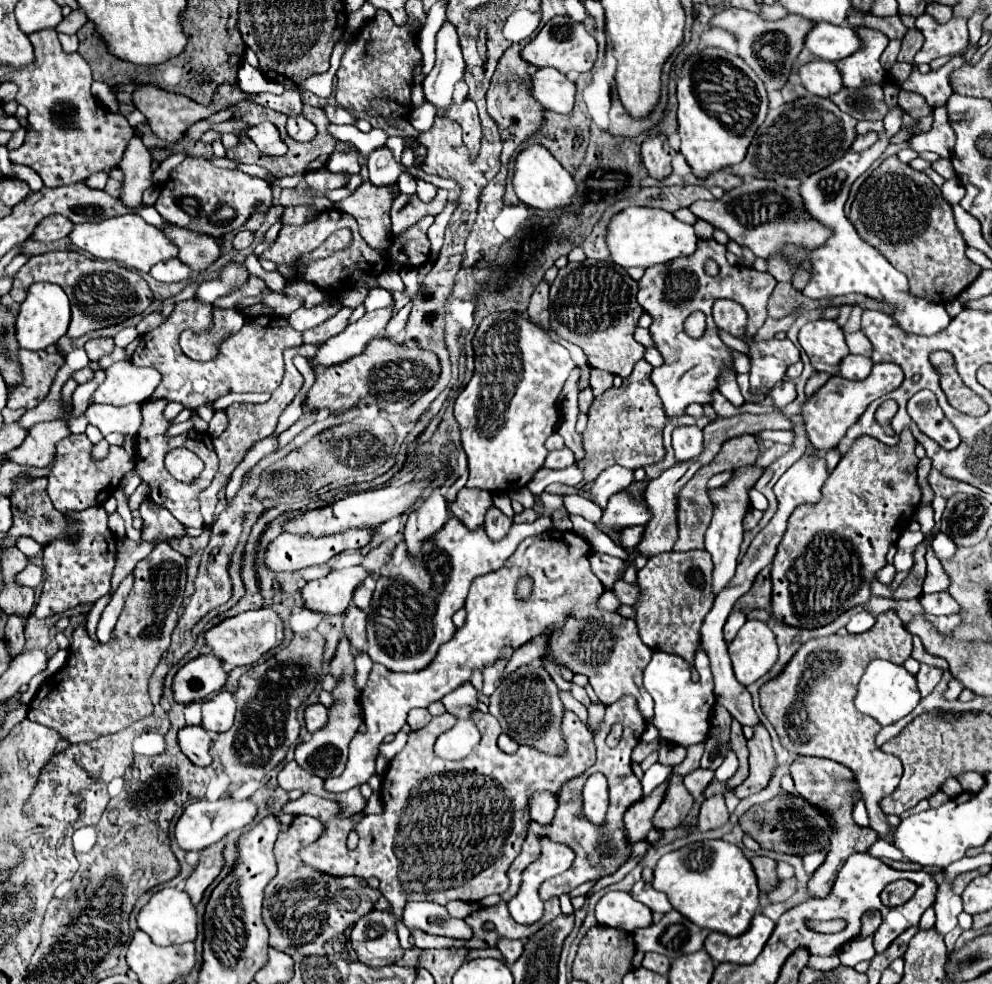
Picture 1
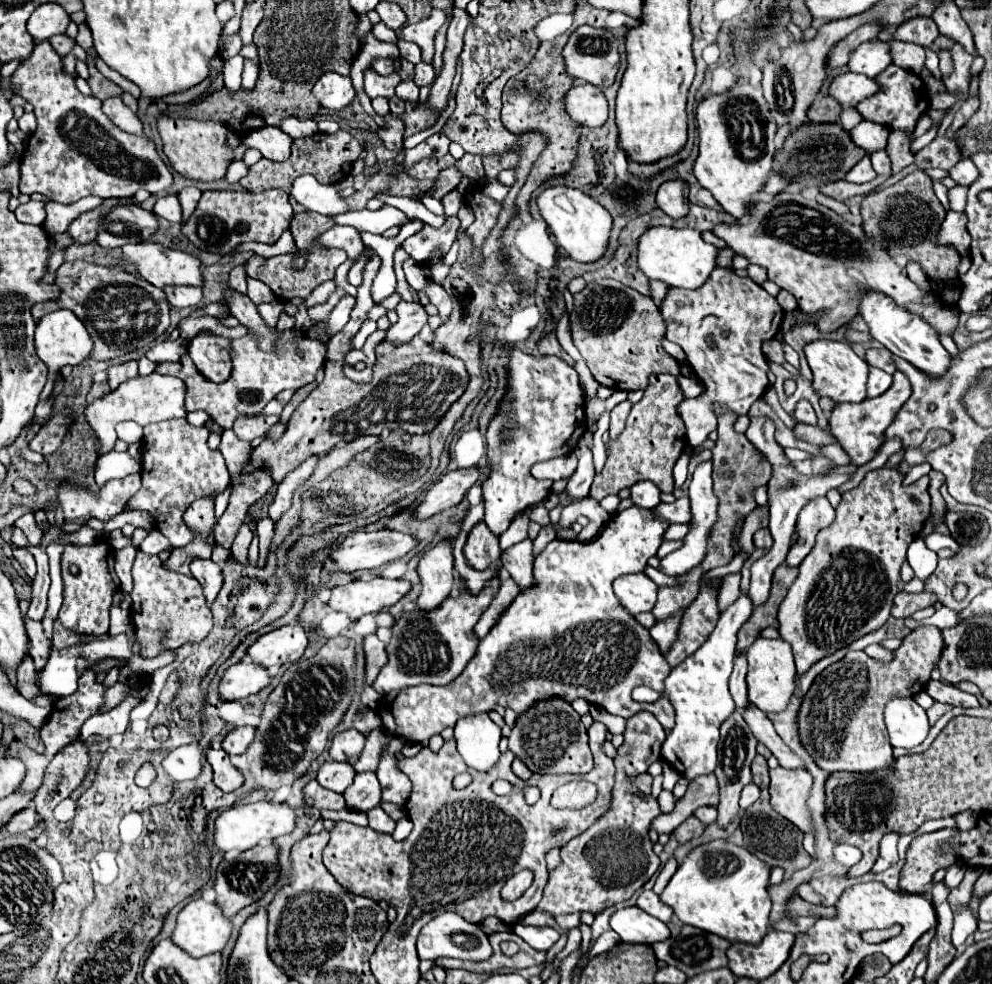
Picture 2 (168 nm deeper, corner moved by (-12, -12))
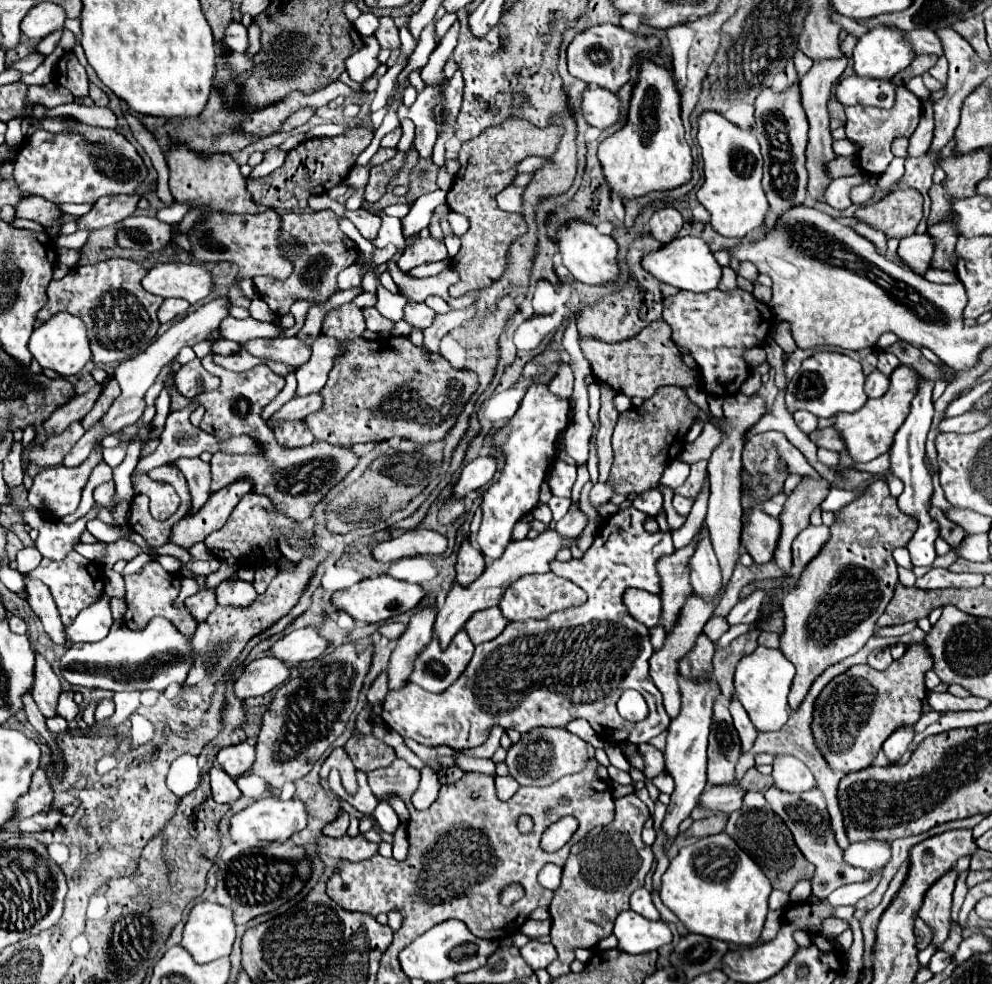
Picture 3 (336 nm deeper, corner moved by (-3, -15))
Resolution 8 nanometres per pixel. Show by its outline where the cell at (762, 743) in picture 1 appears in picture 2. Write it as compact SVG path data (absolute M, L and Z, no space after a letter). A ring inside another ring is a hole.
M774 768L770 770L770 804L784 818L792 820L802 832L814 832L810 812L806 810L812 776L806 770Z

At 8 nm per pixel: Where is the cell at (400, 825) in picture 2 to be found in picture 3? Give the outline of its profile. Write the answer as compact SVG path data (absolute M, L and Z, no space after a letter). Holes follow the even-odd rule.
M401 823L399 829L393 835L393 857L397 861L405 861L407 859L407 849L409 849L409 843L407 843L407 827Z

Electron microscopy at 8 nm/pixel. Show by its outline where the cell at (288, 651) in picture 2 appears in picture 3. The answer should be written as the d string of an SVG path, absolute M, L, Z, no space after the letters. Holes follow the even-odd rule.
M303 627L303 629L297 629L297 631L285 635L283 639L279 639L271 647L271 653L277 659L281 659L293 667L303 661L317 659L319 655L325 653L327 645L329 645L329 641L319 635L317 627Z

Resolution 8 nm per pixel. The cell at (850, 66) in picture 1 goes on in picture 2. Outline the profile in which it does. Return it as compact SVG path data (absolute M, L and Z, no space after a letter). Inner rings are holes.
M890 64L890 68L886 68L882 74L878 74L876 82L880 84L880 90L874 96L868 96L866 100L862 100L856 106L858 112L866 120L872 120L878 124L884 124L890 128L900 128L900 130L912 130L916 126L920 114L924 114L928 108L928 94L926 94L924 82L918 78L918 74L912 74L894 64Z

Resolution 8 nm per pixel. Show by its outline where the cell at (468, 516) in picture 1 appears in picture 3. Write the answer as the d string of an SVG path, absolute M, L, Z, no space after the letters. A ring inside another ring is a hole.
M465 541L459 549L459 557L457 557L457 577L455 581L463 587L469 587L469 583L473 583L485 569L485 561L479 549L475 549L471 545L471 541Z

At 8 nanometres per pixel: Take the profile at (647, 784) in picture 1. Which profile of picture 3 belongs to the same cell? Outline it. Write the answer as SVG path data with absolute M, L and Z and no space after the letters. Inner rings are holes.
M661 773L661 775L657 775L655 779L653 779L653 785L661 791L661 793L667 793L667 795L671 795L673 793L673 779L667 775L667 773Z

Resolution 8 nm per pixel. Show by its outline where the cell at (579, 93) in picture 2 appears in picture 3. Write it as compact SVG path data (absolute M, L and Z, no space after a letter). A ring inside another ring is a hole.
M591 87L583 95L583 115L585 119L597 127L597 129L607 129L621 119L621 103L617 93L611 93L601 87Z

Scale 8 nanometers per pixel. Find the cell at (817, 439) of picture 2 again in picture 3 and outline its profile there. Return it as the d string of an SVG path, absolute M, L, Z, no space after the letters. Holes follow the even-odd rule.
M827 427L827 429L815 429L811 435L813 443L817 443L817 447L825 447L831 451L845 451L845 441L841 439L841 435L837 433L835 427Z

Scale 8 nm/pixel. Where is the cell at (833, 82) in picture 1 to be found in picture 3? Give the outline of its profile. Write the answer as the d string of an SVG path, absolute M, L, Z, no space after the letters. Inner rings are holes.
M853 75L835 85L835 95L843 105L889 109L895 103L895 85L883 79L865 79Z

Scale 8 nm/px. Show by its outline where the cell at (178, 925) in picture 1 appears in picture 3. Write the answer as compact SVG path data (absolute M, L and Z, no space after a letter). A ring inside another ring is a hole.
M197 903L185 923L181 947L185 947L197 963L209 963L231 953L235 941L233 911L217 903Z

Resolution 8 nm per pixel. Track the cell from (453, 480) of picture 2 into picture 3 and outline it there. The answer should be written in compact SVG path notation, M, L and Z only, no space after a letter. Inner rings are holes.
M491 455L477 457L475 461L471 461L463 467L463 473L453 487L453 495L465 497L471 491L481 489L485 483L489 483L493 479L495 471L497 471L497 459L495 457L491 457Z

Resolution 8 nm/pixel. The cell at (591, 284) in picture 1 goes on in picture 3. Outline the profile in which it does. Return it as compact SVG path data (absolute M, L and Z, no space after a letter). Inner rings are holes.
M655 321L649 327L645 327L639 335L623 343L601 343L595 339L585 339L581 341L581 351L589 359L593 373L599 381L609 383L617 393L649 399L659 387L665 385L685 387L697 383L697 371L689 369L681 361L679 349L673 343L673 339L669 339L669 335L671 335L669 325L665 321Z

